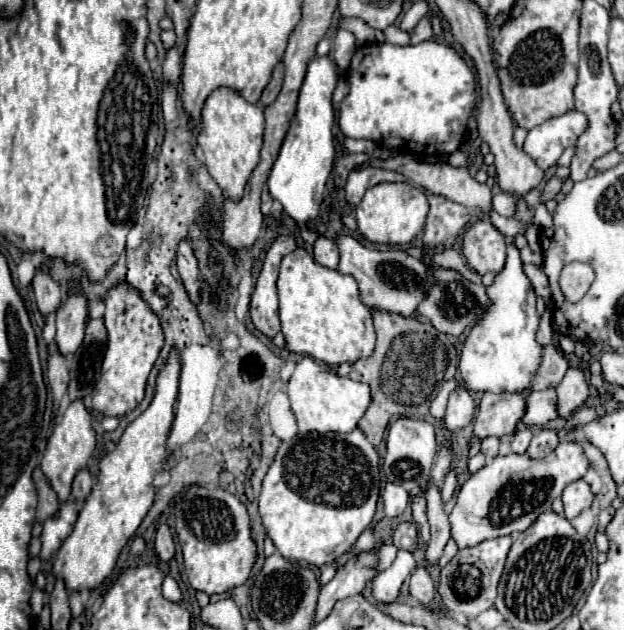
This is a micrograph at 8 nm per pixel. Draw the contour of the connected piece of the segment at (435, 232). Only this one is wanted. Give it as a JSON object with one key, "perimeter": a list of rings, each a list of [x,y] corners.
{"perimeter":[[[427,194],[427,198],[431,210],[423,230],[423,244],[433,250],[451,248],[457,234],[469,224],[469,212],[465,206],[445,200],[445,196]]]}

